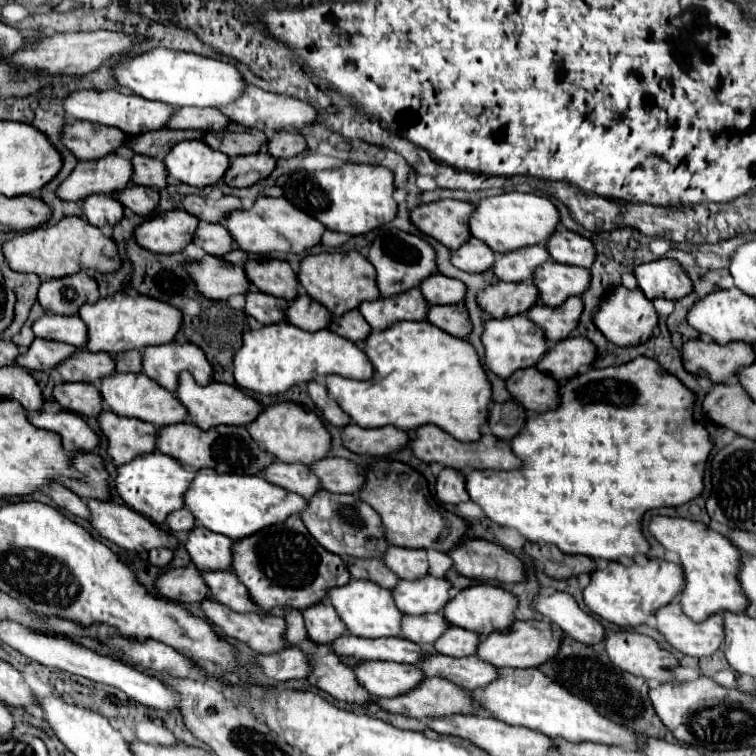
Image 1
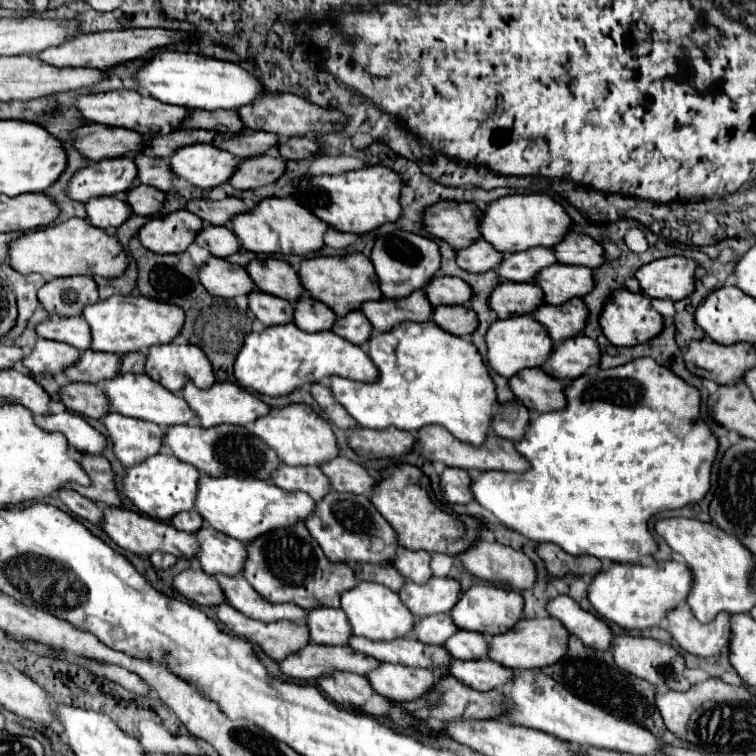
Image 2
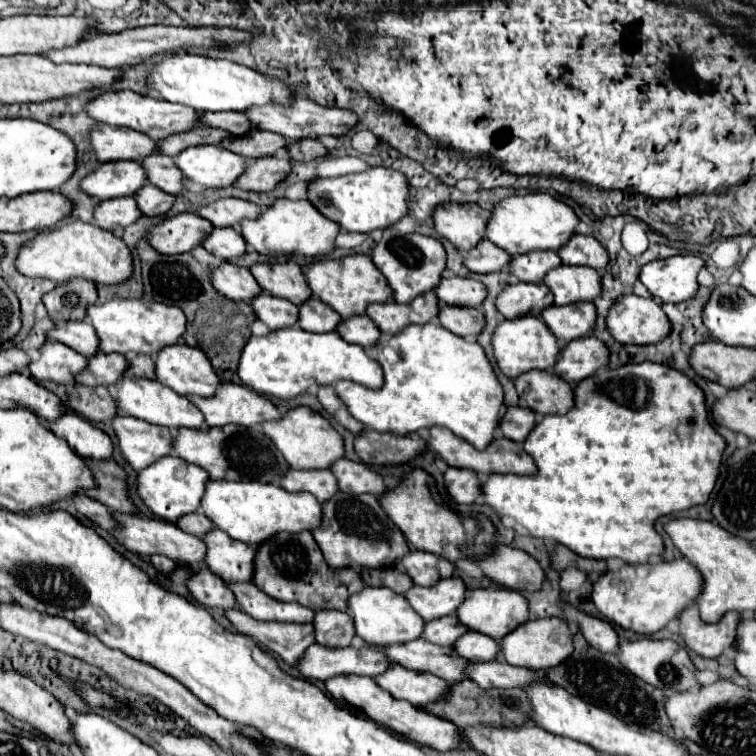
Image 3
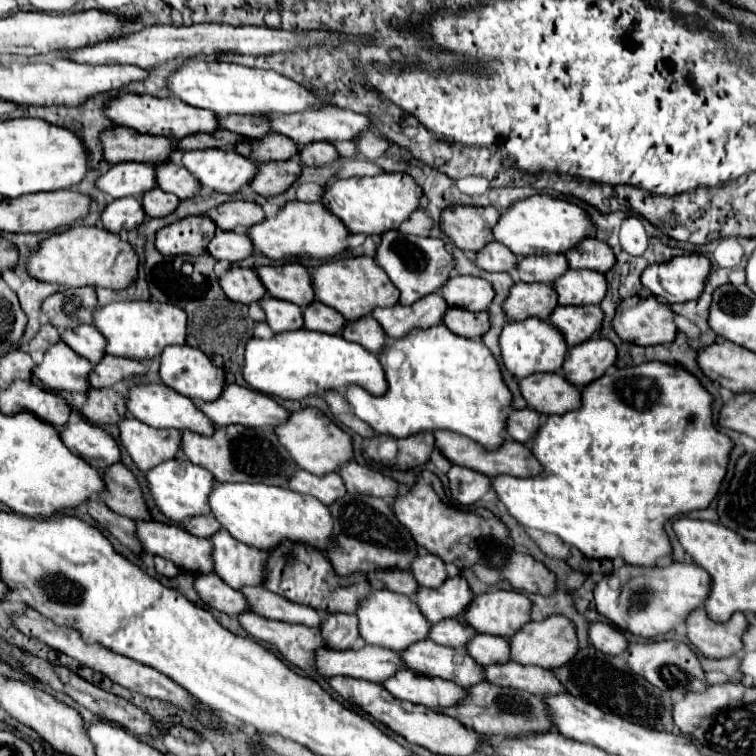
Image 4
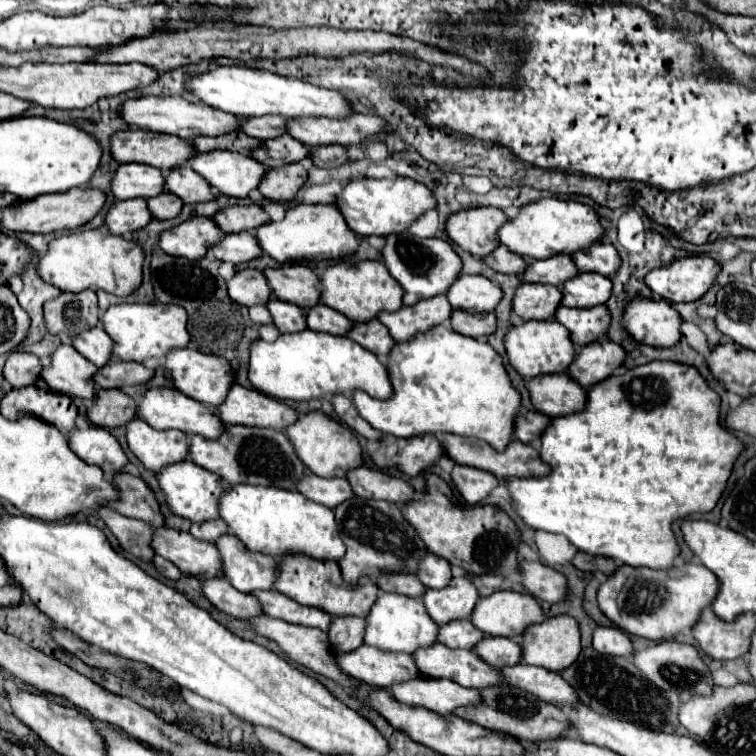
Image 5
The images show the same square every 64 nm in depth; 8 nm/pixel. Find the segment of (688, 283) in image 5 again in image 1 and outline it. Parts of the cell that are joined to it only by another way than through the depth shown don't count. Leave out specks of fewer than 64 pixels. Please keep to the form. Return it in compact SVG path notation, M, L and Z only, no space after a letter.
M660 258L648 264L640 264L634 270L640 290L646 298L680 300L692 290L692 280L686 270L674 258Z

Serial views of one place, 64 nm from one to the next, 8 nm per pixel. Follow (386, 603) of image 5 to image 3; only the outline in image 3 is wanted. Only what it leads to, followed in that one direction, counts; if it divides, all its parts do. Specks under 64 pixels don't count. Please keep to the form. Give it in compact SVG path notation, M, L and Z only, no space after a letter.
M366 586L362 592L350 596L348 600L350 616L356 622L356 634L364 638L372 646L384 646L384 644L404 644L410 640L416 640L424 632L424 620L414 612L414 608L404 600L402 594L392 592L390 588L372 588Z

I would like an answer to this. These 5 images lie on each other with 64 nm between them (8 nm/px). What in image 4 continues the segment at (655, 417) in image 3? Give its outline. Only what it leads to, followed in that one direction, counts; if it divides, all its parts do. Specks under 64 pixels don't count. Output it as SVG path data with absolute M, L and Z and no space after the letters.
M646 362L646 364L630 366L626 370L624 368L610 370L602 378L594 380L592 384L588 384L582 390L582 406L578 410L566 412L562 416L548 416L548 420L538 430L532 452L540 460L540 464L544 466L544 472L540 476L522 478L522 480L512 480L512 476L496 476L492 480L492 488L496 490L500 502L508 508L508 512L524 528L536 528L536 530L542 530L548 534L556 534L564 542L568 542L570 546L578 548L588 558L610 558L610 560L622 558L630 566L656 566L660 558L672 556L672 544L670 544L670 538L664 530L666 520L670 520L678 514L692 512L692 510L708 508L710 502L716 498L716 494L722 486L722 480L726 476L726 468L728 468L728 460L730 460L730 452L734 448L734 442L726 434L716 430L714 420L712 420L712 402L714 402L712 394L700 384L700 380L694 374L690 374L682 366L672 366L672 364L664 364L664 362Z

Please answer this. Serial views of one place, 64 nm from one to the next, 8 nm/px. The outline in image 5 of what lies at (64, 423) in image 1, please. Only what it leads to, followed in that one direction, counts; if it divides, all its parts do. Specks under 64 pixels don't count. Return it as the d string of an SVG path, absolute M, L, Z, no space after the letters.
M78 424L70 434L70 448L88 464L96 464L104 470L106 478L114 478L128 464L128 458L118 440L104 428Z

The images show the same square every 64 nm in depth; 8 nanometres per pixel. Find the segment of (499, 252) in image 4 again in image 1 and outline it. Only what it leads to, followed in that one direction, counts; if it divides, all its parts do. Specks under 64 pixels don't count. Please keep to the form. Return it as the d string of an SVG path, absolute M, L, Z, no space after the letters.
M470 238L452 252L452 264L464 272L486 272L492 268L492 260L496 260L496 254L476 238Z

